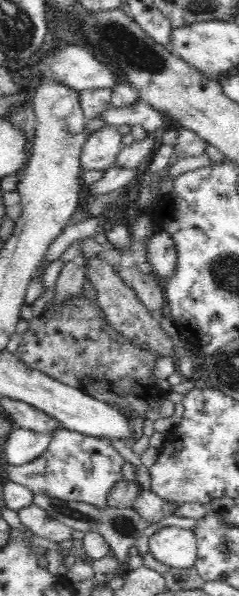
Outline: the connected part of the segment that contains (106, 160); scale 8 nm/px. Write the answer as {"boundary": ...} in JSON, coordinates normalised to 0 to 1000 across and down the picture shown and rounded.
{"boundary":[[[427,211],[393,225],[368,228],[360,242],[335,255],[335,282],[343,289],[393,285],[393,289],[444,289],[477,268],[485,258],[519,248],[519,228],[477,211]]]}

